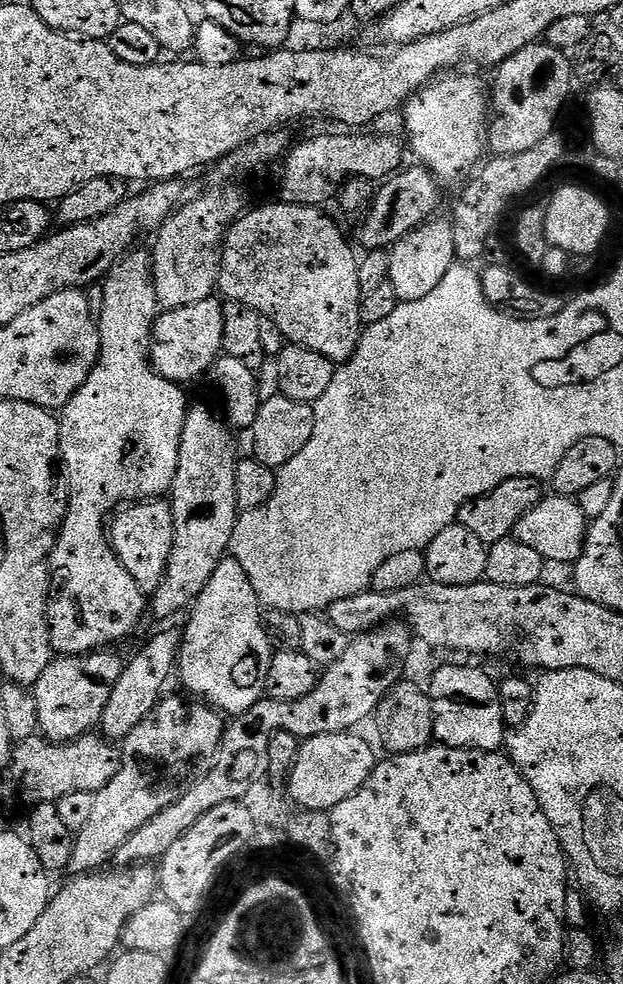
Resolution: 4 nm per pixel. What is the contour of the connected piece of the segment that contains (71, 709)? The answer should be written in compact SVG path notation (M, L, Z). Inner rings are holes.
M100 654L53 657L54 660L39 674L32 686L37 731L48 734L51 741L67 742L93 731L99 725L113 685L111 677L97 678L108 664Z

